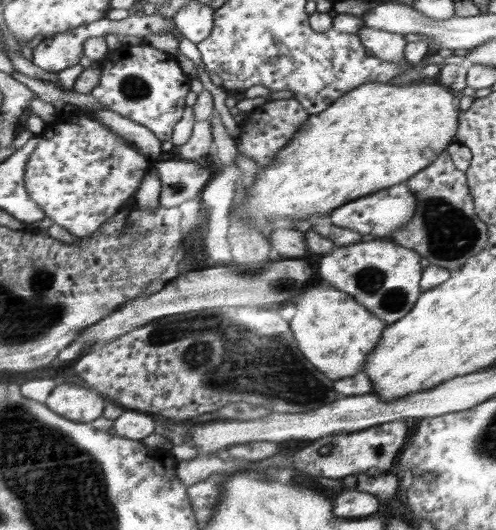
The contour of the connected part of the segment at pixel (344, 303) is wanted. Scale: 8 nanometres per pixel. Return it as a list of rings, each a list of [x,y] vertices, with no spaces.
[[[307,284],[303,293],[304,297],[298,297],[300,303],[292,319],[292,331],[296,331],[300,351],[332,381],[360,373],[364,369],[364,359],[381,341],[388,324],[360,305],[351,294],[331,285],[324,290],[321,285]]]

